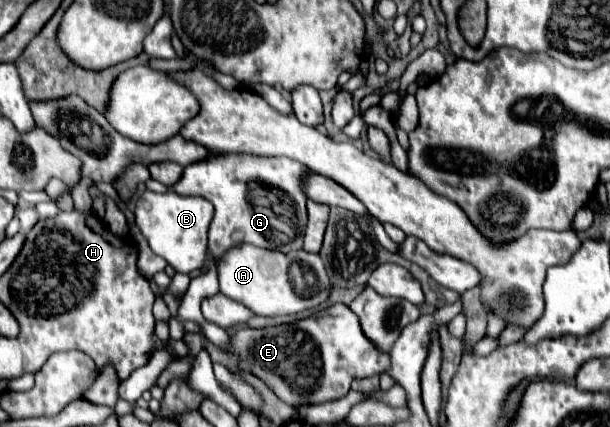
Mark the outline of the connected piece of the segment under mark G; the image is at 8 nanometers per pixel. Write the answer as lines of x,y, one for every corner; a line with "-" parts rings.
247,154
213,156
189,164
181,180
173,184
173,192
181,196
201,196
215,206
215,218
209,228
209,252
215,260
239,244
291,252
303,248
307,226
307,198
301,190
305,170
305,166
289,158
255,158

